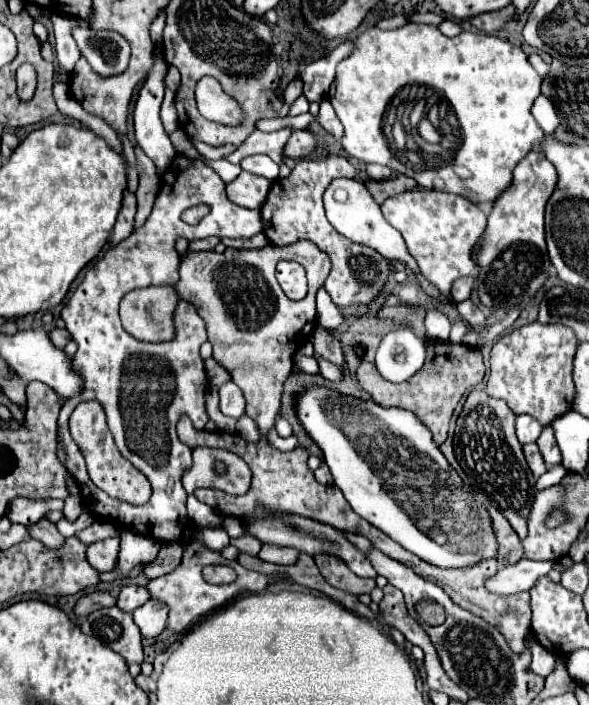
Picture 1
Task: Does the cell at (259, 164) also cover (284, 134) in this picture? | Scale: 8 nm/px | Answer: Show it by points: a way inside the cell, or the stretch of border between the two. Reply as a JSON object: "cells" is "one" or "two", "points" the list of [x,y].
{"cells":"two","points":[[240,164],[246,157],[251,157],[259,154],[268,156],[270,157],[270,159],[273,159],[277,164],[279,164]]}

